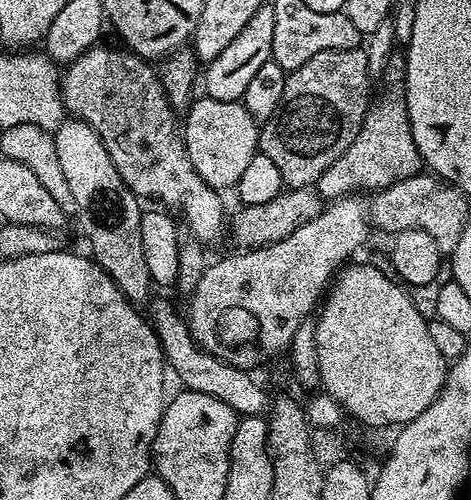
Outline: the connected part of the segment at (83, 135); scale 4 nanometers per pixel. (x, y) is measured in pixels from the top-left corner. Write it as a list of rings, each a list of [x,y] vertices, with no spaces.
[[[66,117],[52,132],[56,141],[56,154],[59,157],[60,165],[64,169],[64,178],[68,181],[72,197],[76,200],[76,220],[82,226],[82,231],[86,234],[86,239],[90,242],[89,254],[95,263],[112,277],[112,281],[124,293],[127,301],[135,305],[142,305],[151,298],[152,284],[148,273],[148,264],[144,262],[144,249],[140,241],[140,217],[143,208],[140,204],[139,196],[133,195],[124,185],[116,165],[112,165],[112,157],[108,157],[108,149],[104,149],[104,141],[82,119]]]

